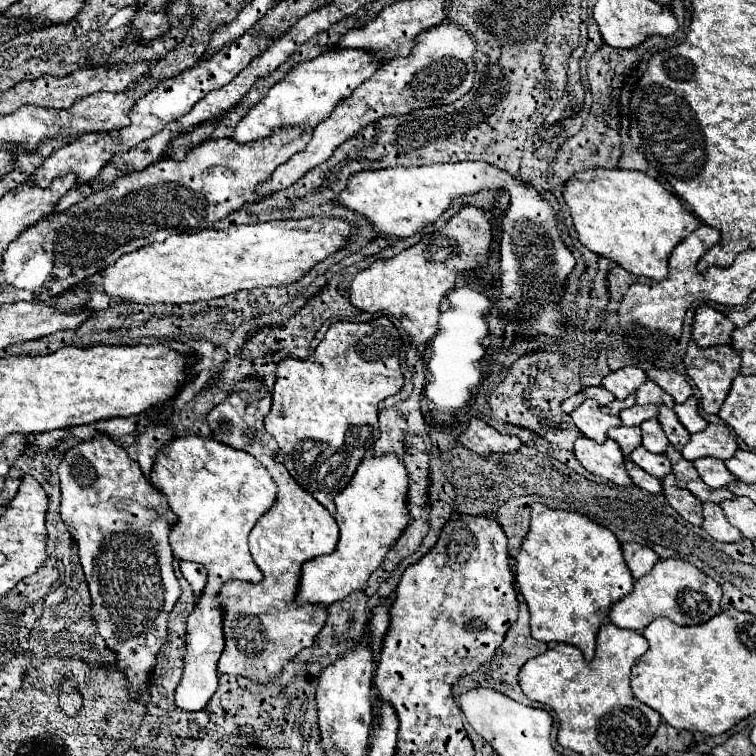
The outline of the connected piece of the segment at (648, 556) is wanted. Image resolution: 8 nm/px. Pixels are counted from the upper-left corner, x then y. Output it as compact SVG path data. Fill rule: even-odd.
M625 543L623 555L625 555L625 561L631 569L633 579L641 579L643 575L647 575L655 567L655 563L659 561L659 557L653 549L641 547L639 543Z

